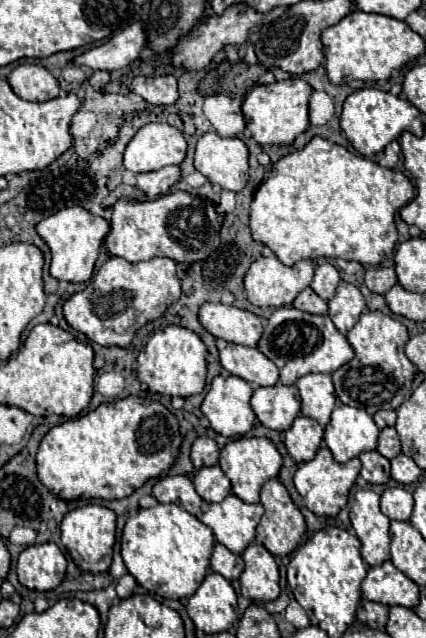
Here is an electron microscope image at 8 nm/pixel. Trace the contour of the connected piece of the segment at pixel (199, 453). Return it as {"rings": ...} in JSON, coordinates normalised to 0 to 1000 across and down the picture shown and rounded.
{"rings":[[[469,683],[455,696],[451,696],[451,727],[460,734],[474,730],[507,730],[512,718],[516,718],[516,702],[507,696],[507,690],[498,683]]]}

